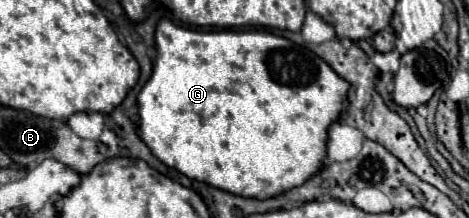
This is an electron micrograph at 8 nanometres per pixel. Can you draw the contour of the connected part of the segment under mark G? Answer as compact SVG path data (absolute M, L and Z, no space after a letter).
M161 18L155 28L155 62L149 80L141 88L137 96L137 114L139 114L139 138L151 148L151 152L167 166L179 170L191 180L199 180L205 184L211 184L215 188L227 190L231 194L247 196L247 198L271 198L281 192L287 192L295 186L301 186L307 182L313 174L319 172L327 152L327 128L331 122L335 122L343 110L343 100L347 96L349 84L339 78L327 62L323 62L319 56L315 56L309 48L299 46L283 36L273 36L269 32L237 32L237 30L191 30L173 24L169 18Z

